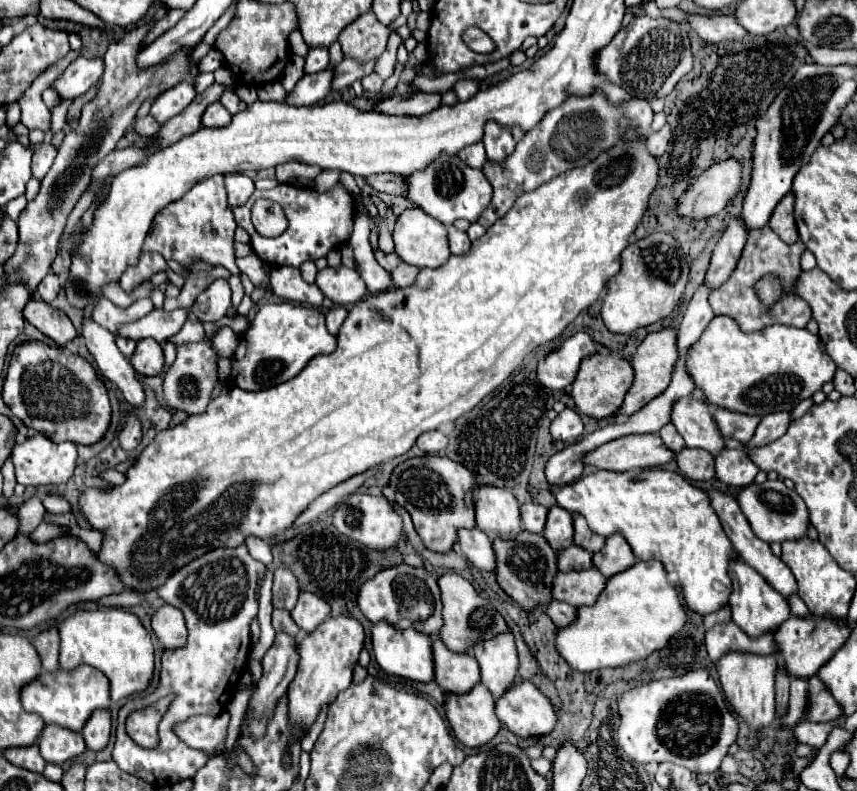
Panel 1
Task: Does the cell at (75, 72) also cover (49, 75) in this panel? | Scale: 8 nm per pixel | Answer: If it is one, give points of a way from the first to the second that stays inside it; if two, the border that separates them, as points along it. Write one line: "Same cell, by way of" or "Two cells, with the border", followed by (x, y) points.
Two cells, with the border (49, 88), (54, 79), (57, 79), (66, 70), (66, 67), (74, 62), (74, 59), (81, 56)

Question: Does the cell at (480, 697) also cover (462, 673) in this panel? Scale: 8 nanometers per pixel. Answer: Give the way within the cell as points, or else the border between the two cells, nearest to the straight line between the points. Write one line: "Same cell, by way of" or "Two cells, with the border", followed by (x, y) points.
Two cells, with the border (447, 694), (469, 694), (469, 692), (473, 691), (473, 688), (477, 686), (479, 682), (481, 682)

